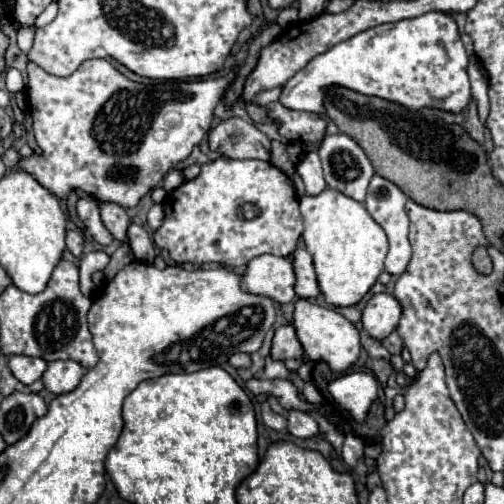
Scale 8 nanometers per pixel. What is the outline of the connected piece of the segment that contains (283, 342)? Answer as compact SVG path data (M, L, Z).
M292 324L280 326L274 334L272 340L272 358L274 360L286 360L286 358L296 358L300 362L306 362L306 354L304 348L300 344L300 340L296 338L296 328Z

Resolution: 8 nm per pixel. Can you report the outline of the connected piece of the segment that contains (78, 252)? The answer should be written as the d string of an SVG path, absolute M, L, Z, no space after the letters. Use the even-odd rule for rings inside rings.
M70 230L70 232L66 234L66 246L68 246L68 250L70 250L74 256L82 256L84 238L82 238L80 230Z

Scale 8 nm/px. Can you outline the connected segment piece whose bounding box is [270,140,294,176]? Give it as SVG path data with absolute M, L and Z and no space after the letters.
M272 140L272 158L270 158L270 162L272 162L278 170L282 170L284 174L288 174L288 176L294 174L294 164L292 164L290 158L288 158L286 146L284 146L282 142L278 142L278 140Z

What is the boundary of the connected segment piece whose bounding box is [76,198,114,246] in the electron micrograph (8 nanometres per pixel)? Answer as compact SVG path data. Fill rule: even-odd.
M80 198L76 212L78 212L80 220L84 222L88 234L90 234L98 244L102 244L102 246L112 244L114 236L112 236L112 234L106 230L106 226L102 224L102 220L100 220L100 210L98 210L98 204L96 204L94 200L90 200L90 198Z

